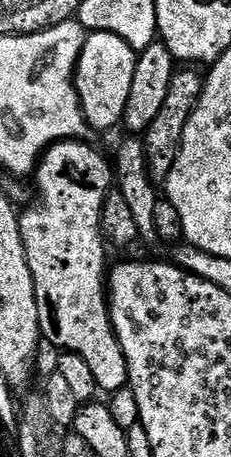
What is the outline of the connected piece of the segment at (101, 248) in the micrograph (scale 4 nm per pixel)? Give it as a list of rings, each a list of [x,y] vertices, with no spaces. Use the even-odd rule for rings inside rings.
[[[62,141],[54,143],[44,155],[41,156],[35,172],[35,180],[37,179],[37,195],[41,198],[41,204],[33,207],[29,212],[20,216],[21,220],[21,236],[23,237],[23,245],[27,253],[27,265],[31,269],[31,277],[35,285],[35,297],[39,305],[39,325],[41,326],[41,334],[46,344],[54,343],[58,347],[57,351],[64,353],[77,354],[83,360],[87,361],[88,368],[94,373],[95,381],[98,388],[102,392],[112,393],[123,389],[129,381],[129,370],[127,369],[127,361],[123,357],[123,349],[117,340],[117,334],[113,328],[113,322],[109,316],[109,300],[107,298],[107,266],[105,267],[105,245],[107,246],[106,236],[103,234],[101,217],[104,209],[105,198],[109,192],[115,187],[115,167],[112,162],[105,160],[105,155],[101,151],[96,151],[91,144],[85,143],[89,141]]]

